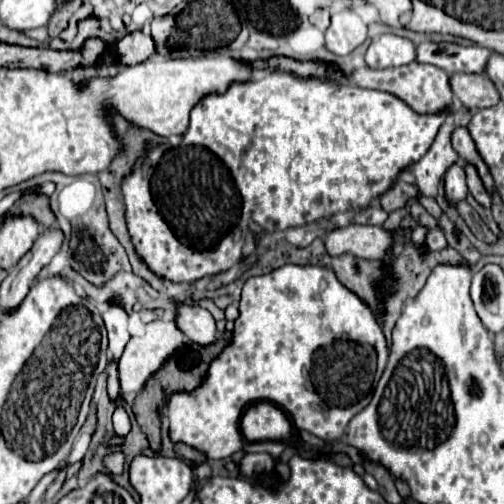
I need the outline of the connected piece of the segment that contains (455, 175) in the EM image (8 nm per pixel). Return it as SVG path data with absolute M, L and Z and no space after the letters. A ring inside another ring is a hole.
M455 162L443 178L445 184L445 198L451 204L459 204L461 200L465 200L467 196L467 182L465 182L465 170L463 170L463 162Z

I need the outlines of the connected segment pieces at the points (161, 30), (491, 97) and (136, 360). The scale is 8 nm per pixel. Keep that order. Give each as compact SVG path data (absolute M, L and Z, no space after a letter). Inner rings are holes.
M163 16L163 18L155 18L151 22L151 38L155 40L155 46L161 48L167 38L173 34L175 30L175 16Z
M457 72L449 76L449 84L455 98L471 110L489 108L499 102L499 94L485 74L459 74Z
M153 320L153 322L149 322L149 324L147 324L147 328L145 328L145 334L143 334L143 336L133 336L133 338L131 338L131 340L129 340L129 342L127 342L127 346L125 346L125 350L123 350L123 356L121 356L121 358L119 358L119 386L121 386L121 388L123 388L123 394L125 394L125 396L127 396L127 402L129 402L129 403L130 403L130 407L128 407L128 408L127 408L127 409L126 409L126 411L127 411L127 413L128 413L128 414L129 414L129 417L130 417L130 420L131 420L131 414L133 414L133 413L132 413L132 411L130 411L130 408L131 408L131 403L132 403L132 402L133 402L133 400L134 400L134 399L135 399L135 398L136 398L136 397L137 397L137 396L138 396L138 395L139 395L139 394L141 394L141 388L143 388L143 384L145 384L145 382L147 382L147 378L149 378L149 376L151 376L151 374L155 374L155 372L157 372L157 370L159 370L159 368L161 368L161 366L163 366L163 362L165 362L165 360L167 360L167 358L169 358L169 356L171 356L171 354L173 354L173 352L175 352L175 350L177 350L177 348L181 348L181 346L183 346L183 344L185 344L185 336L183 336L183 332L181 332L181 330L179 330L179 328L177 328L177 326L175 326L175 322L173 322L173 320Z

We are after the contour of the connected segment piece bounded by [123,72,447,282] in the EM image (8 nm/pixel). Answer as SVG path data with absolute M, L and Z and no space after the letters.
M273 72L273 74L267 74L263 80L253 80L245 84L235 82L225 94L211 94L193 108L189 130L181 138L183 146L179 146L177 150L171 150L167 144L157 146L149 156L139 160L133 172L125 178L123 182L125 218L127 218L127 226L129 226L129 234L133 238L135 250L157 276L167 278L171 282L195 282L205 276L217 276L221 272L227 272L231 266L237 266L241 262L241 250L247 242L247 236L251 234L249 220L255 220L257 224L265 226L267 232L275 232L275 230L287 230L295 226L313 224L323 218L331 218L339 212L355 212L359 208L367 208L367 204L371 204L383 192L387 192L391 184L395 184L401 170L415 164L429 150L445 118L447 118L445 114L417 114L407 104L403 104L403 100L399 100L397 96L391 96L389 92L355 88L353 84L335 82L327 78L303 80L287 72Z

